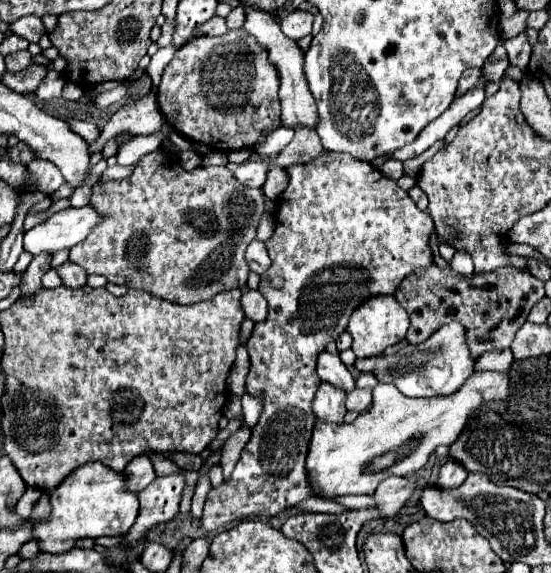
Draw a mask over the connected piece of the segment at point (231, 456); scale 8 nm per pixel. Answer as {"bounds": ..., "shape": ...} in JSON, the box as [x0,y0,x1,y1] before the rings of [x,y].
{"bounds":[220,427,250,481],"shape":[[[240,427],[222,447],[222,459],[220,459],[220,465],[222,465],[222,475],[224,475],[224,481],[230,479],[232,475],[232,469],[236,465],[236,461],[240,459],[240,453],[244,449],[244,445],[250,441],[250,429],[246,427]]]}

